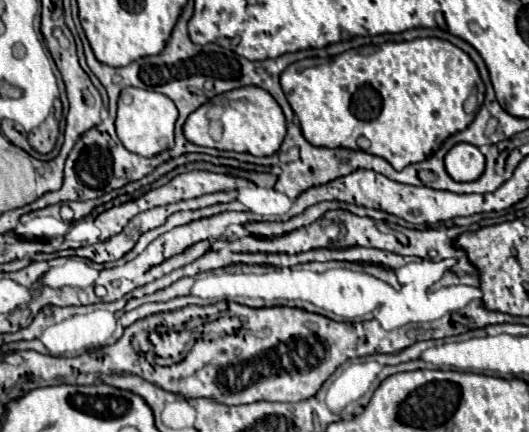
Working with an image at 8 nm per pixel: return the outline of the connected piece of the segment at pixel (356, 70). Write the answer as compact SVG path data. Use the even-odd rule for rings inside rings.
M418 38L418 40L412 40L412 42L386 42L382 44L376 52L370 52L370 54L364 54L364 52L358 52L358 50L350 50L350 52L344 52L340 56L334 56L334 58L306 58L306 60L300 60L300 62L294 62L290 64L282 76L280 76L280 82L282 82L282 90L294 110L294 114L298 116L300 120L300 128L302 128L302 134L304 138L312 144L312 146L324 146L324 148L348 148L348 150L358 150L357 140L364 136L370 140L370 149L368 153L374 154L374 156L380 156L384 158L386 162L392 164L392 168L396 170L402 170L404 166L408 164L416 164L416 162L424 162L428 156L432 156L432 152L436 152L436 148L440 148L440 144L444 144L444 140L448 140L448 136L456 134L456 132L462 132L464 128L468 128L468 124L472 122L472 116L468 116L464 110L462 110L462 104L466 102L466 98L472 94L472 90L478 88L478 98L482 102L484 98L484 84L480 80L480 74L478 74L478 68L474 66L474 62L470 60L470 56L466 52L462 52L460 48L456 48L454 44L446 42L446 40L440 40L440 38Z

